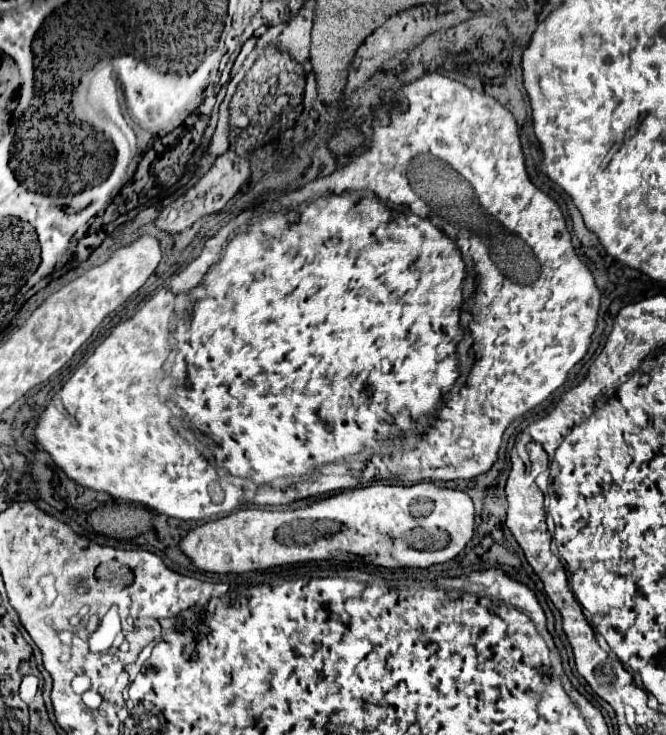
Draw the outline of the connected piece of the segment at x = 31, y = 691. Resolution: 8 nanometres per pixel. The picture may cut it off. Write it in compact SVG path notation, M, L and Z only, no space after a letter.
M26 675L22 679L22 685L20 685L20 699L30 703L34 699L36 691L38 691L38 679L34 675Z

